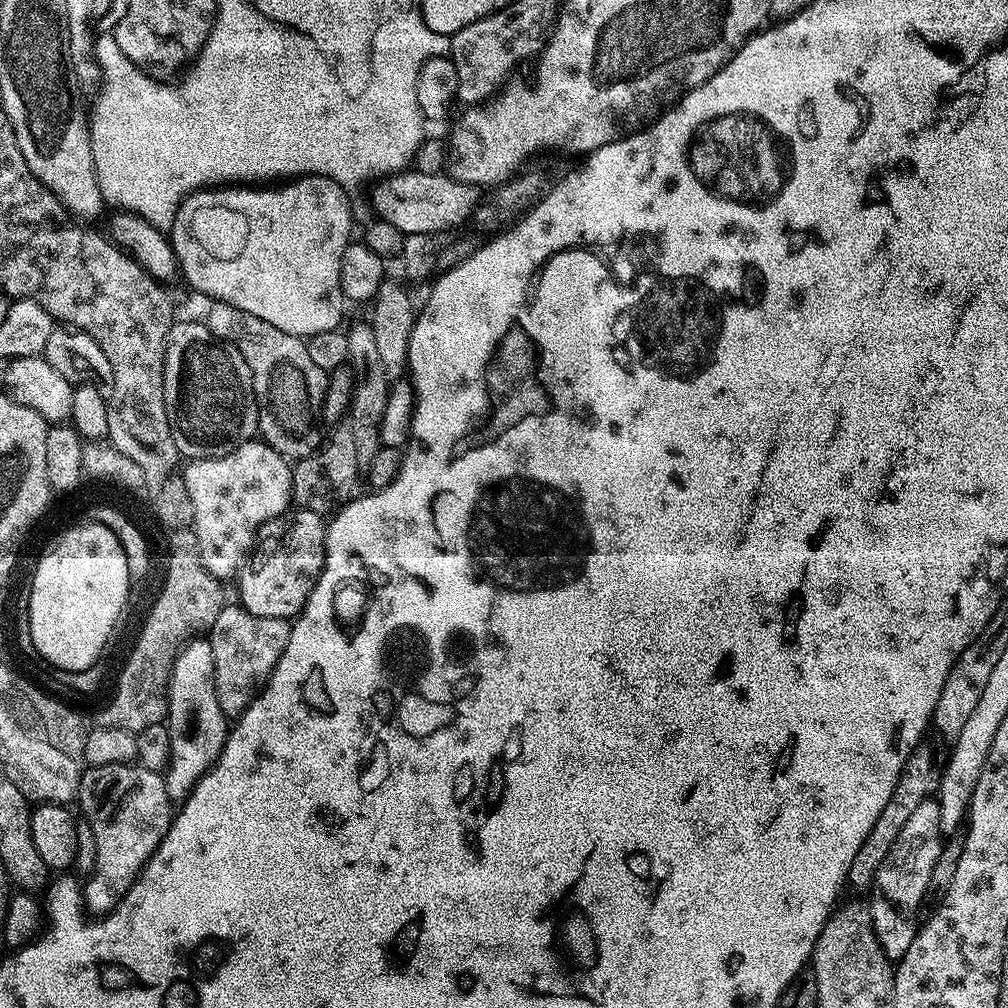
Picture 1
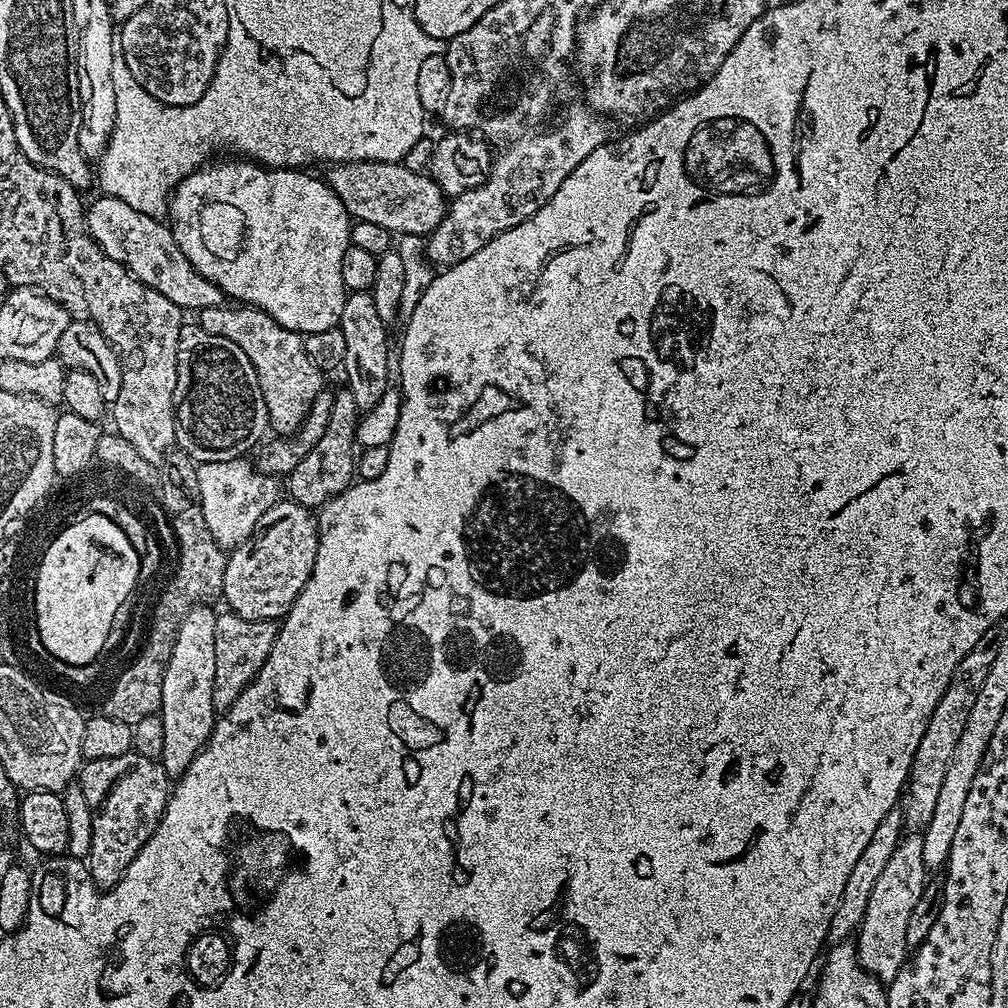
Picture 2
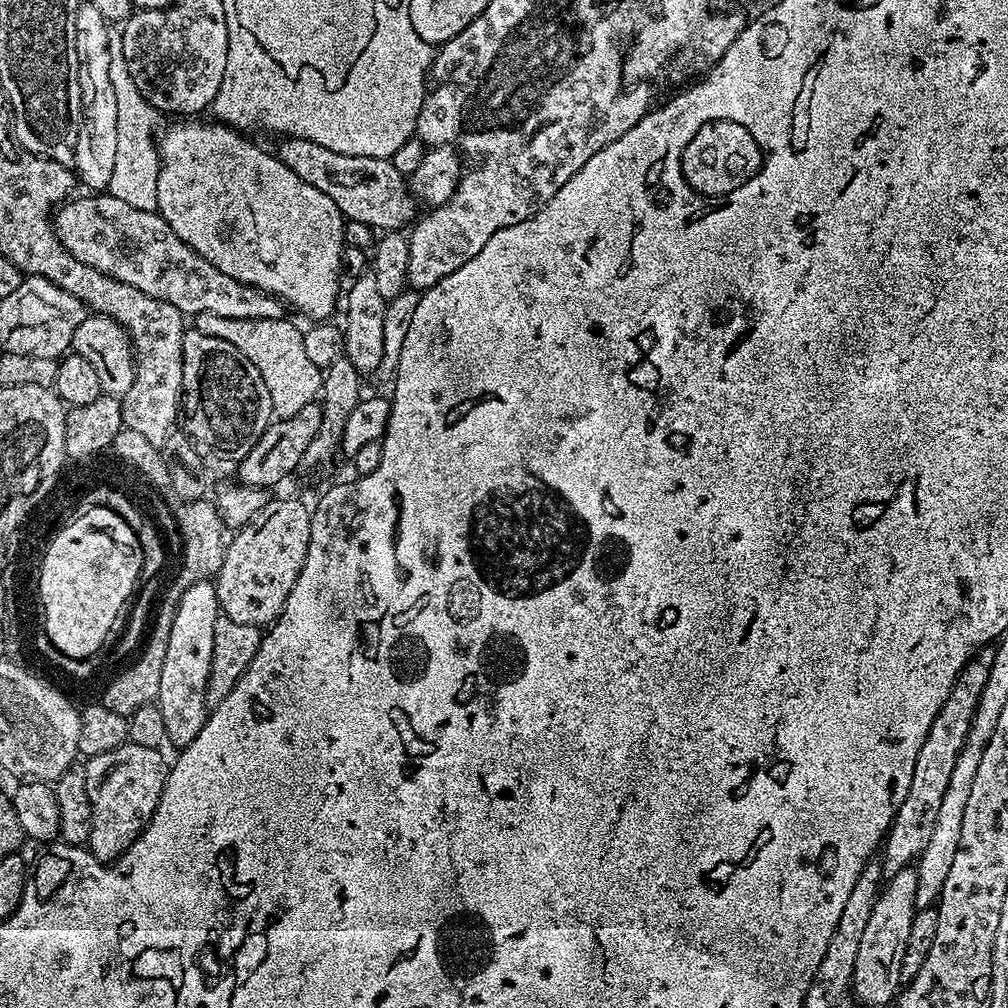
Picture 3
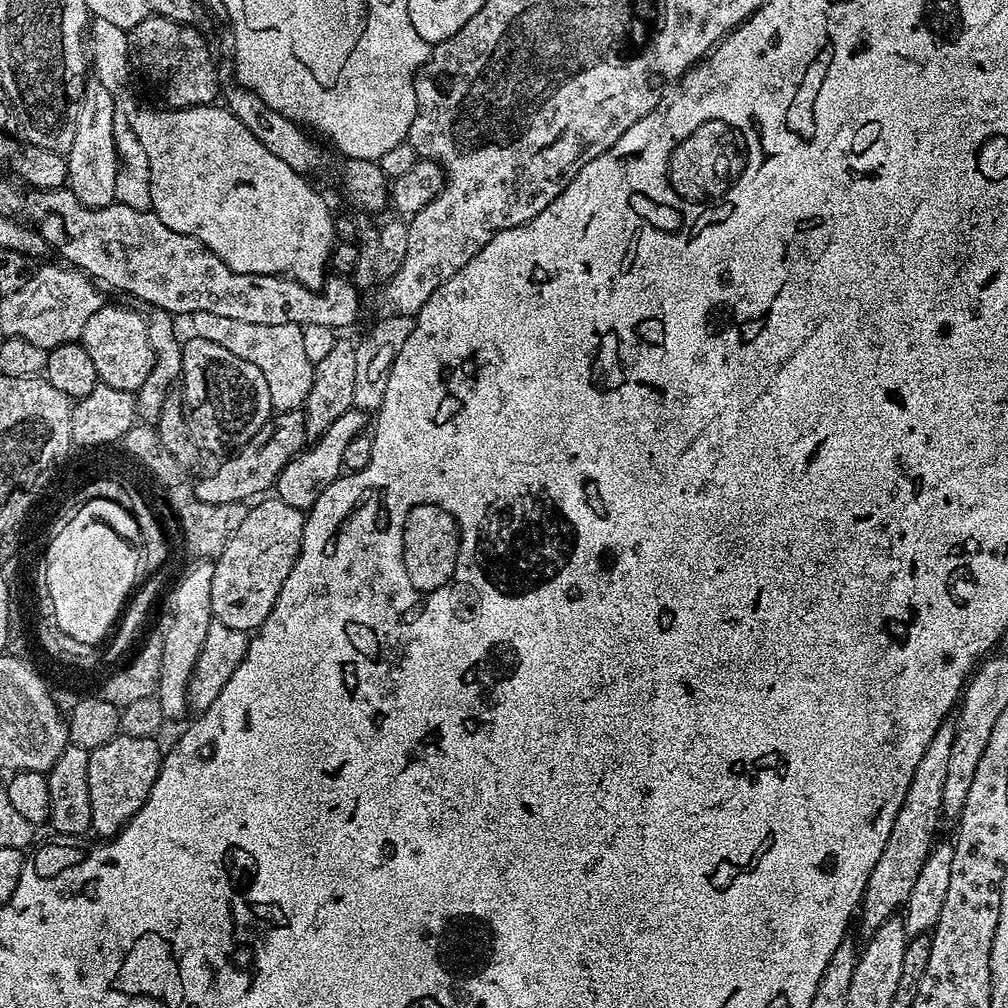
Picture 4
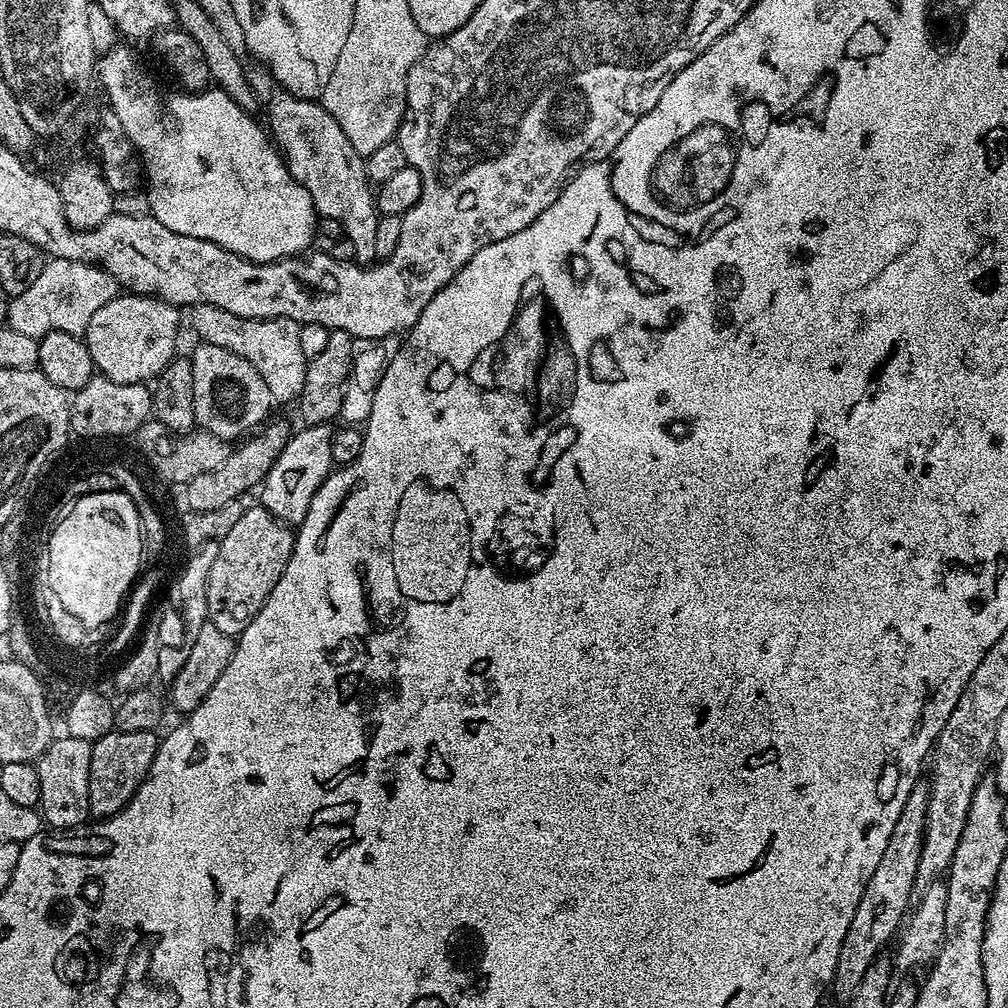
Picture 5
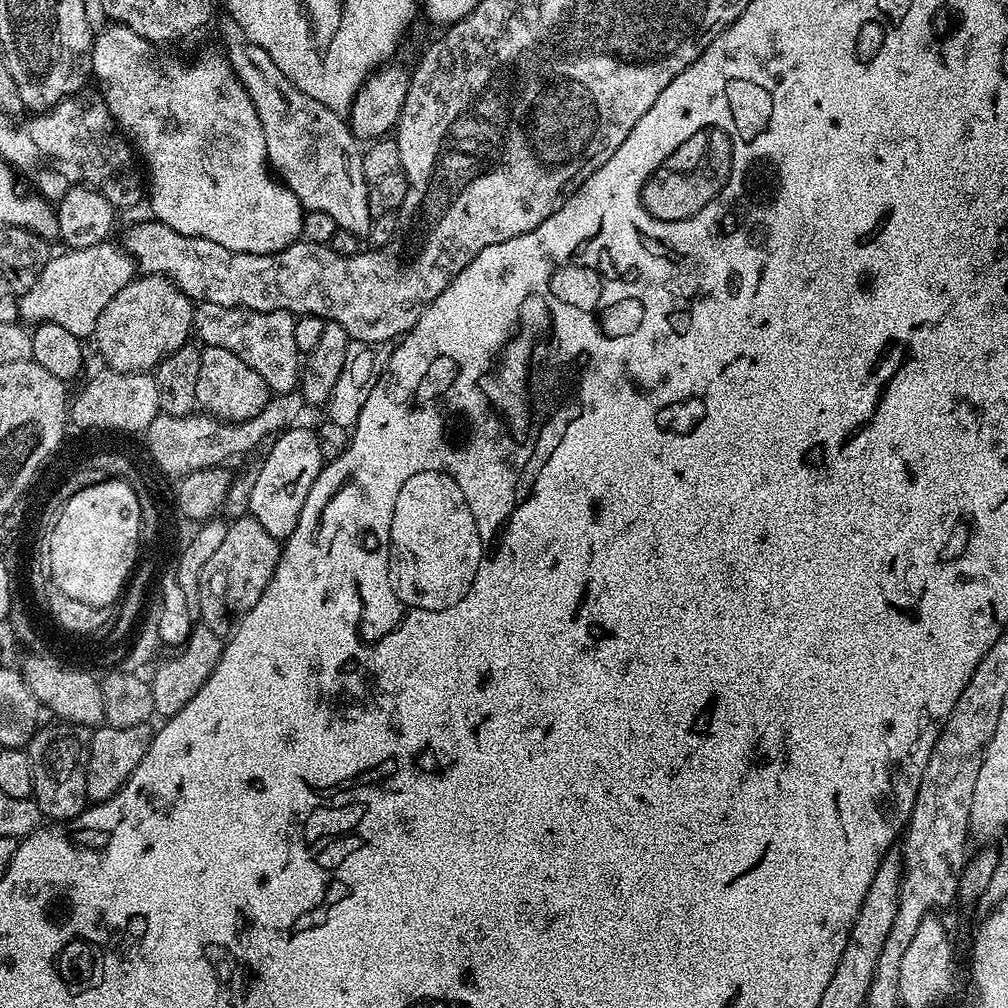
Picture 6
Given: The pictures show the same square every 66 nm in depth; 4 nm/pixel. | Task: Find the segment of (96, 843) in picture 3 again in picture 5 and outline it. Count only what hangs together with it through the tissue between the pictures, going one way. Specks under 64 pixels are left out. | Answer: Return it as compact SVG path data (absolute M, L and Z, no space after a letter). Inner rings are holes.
M155 731L107 732L102 738L91 741L89 772L89 810L96 818L113 816L121 812L148 776L160 740Z

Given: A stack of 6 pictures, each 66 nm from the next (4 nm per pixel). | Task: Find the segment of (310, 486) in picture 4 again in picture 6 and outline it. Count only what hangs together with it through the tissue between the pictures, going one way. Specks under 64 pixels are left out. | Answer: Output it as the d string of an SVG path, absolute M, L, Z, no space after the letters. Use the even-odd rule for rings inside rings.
M300 427L286 428L271 441L272 449L265 454L260 469L255 469L254 490L250 490L250 515L262 522L266 534L281 542L294 534L294 526L298 526L298 514L302 514L302 506L306 506L306 494L310 494L314 478L318 478L326 463L322 450L318 450L315 431L311 427Z

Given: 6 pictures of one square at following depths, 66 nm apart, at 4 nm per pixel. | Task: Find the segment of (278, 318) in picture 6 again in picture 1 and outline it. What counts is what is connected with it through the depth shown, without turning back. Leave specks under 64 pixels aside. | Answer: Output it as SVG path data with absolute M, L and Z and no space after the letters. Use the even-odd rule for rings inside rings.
M216 302L211 307L206 317L208 329L220 340L235 344L242 358L246 358L246 366L250 366L254 394L260 407L259 435L279 456L292 462L304 460L322 443L322 432L320 436L319 430L316 429L316 420L318 424L318 417L324 407L324 395L328 389L329 373L322 371L310 359L310 350L301 337L286 334L286 330L278 330L278 326L270 326L270 322L262 322L262 318L254 318L254 314L246 314L246 310L238 310L229 304Z

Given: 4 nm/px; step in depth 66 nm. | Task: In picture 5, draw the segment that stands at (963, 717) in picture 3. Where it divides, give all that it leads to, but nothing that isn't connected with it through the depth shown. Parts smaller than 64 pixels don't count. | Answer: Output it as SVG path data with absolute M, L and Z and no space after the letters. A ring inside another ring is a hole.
M918 782L914 790L910 790L910 798L906 798L906 806L902 806L902 818L898 818L897 824L894 825L890 843L874 869L870 882L866 882L866 890L862 890L862 899L858 902L858 910L854 910L850 930L846 930L846 938L842 938L842 950L838 950L838 966L834 970L834 978L830 985L831 995L836 995L840 1002L847 1002L854 990L858 990L862 978L866 976L866 970L870 970L873 962L881 957L883 952L880 951L888 943L893 943L894 937L901 931L909 915L910 905L918 888L918 858L922 858L928 789L927 783Z

